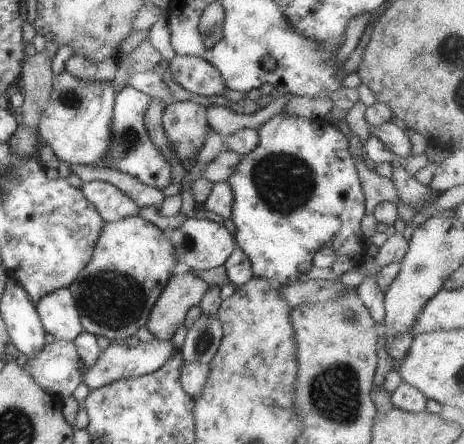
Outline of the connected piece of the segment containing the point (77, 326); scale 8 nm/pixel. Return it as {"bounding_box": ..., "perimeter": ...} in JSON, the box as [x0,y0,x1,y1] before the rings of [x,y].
{"bounding_box":[34,288,83,340],"perimeter":[[[59,288],[44,295],[34,308],[43,329],[55,340],[72,340],[83,331],[69,288]]]}

